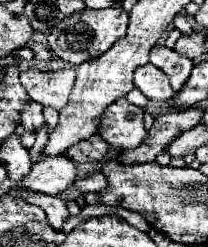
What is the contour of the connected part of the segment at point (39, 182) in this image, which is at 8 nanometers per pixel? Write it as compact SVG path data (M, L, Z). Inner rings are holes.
M64 154L46 156L44 160L32 164L28 180L24 180L24 188L32 188L34 192L44 194L60 194L74 184L78 176L76 162Z

